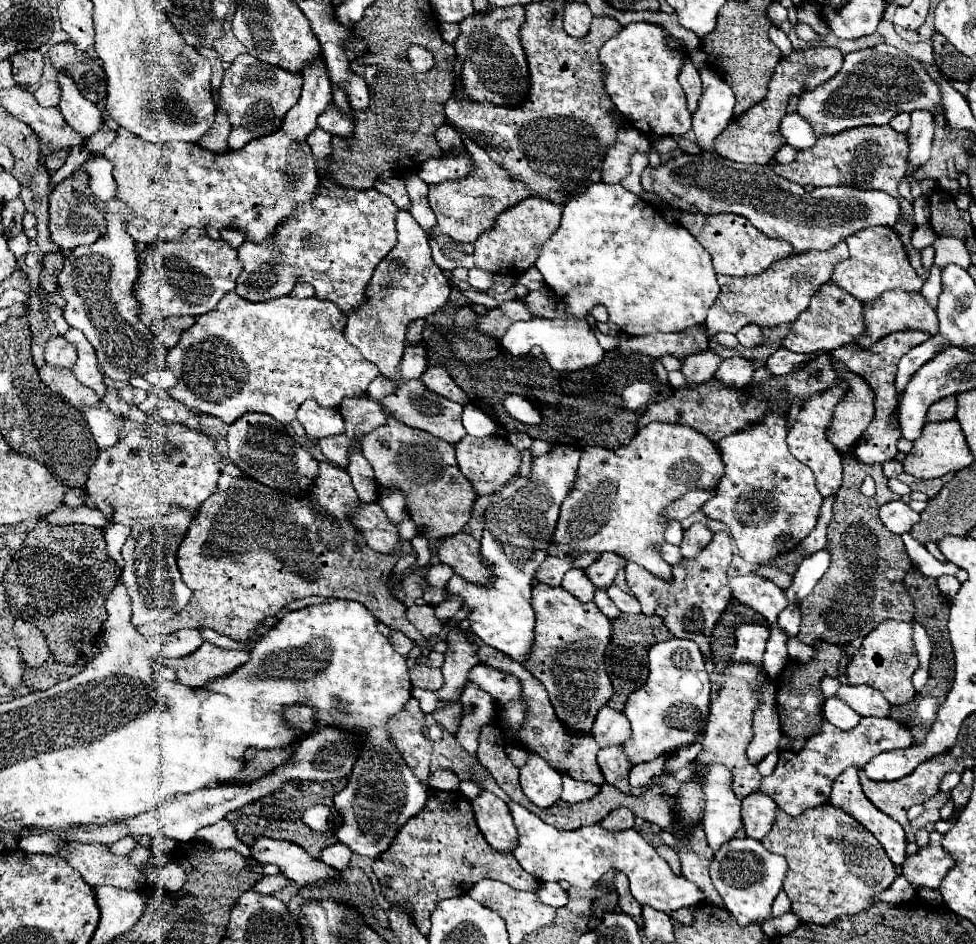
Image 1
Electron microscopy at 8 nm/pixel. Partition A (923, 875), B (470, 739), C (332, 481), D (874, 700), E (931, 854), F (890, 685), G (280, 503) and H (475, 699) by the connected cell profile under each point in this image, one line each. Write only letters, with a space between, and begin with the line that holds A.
A E
B H
C G
D
F

